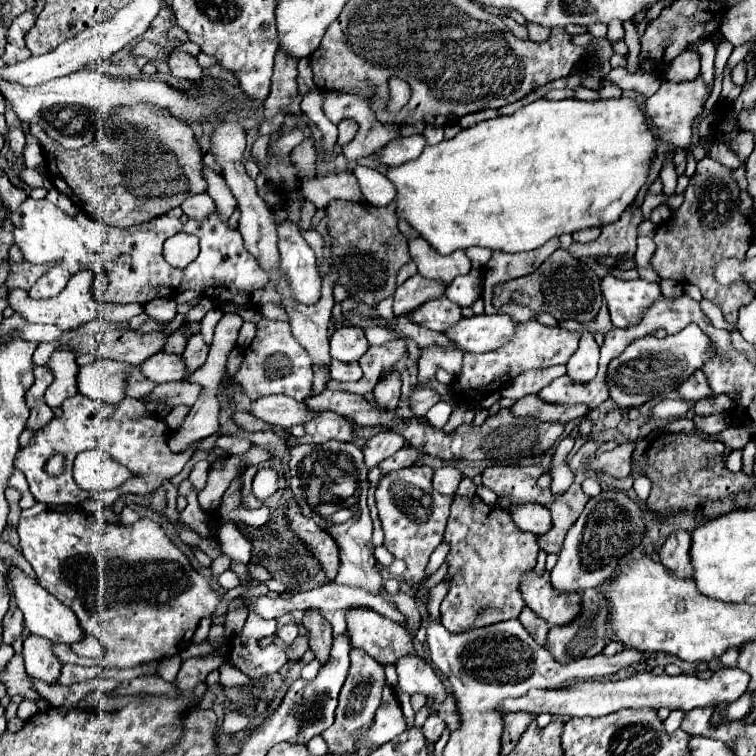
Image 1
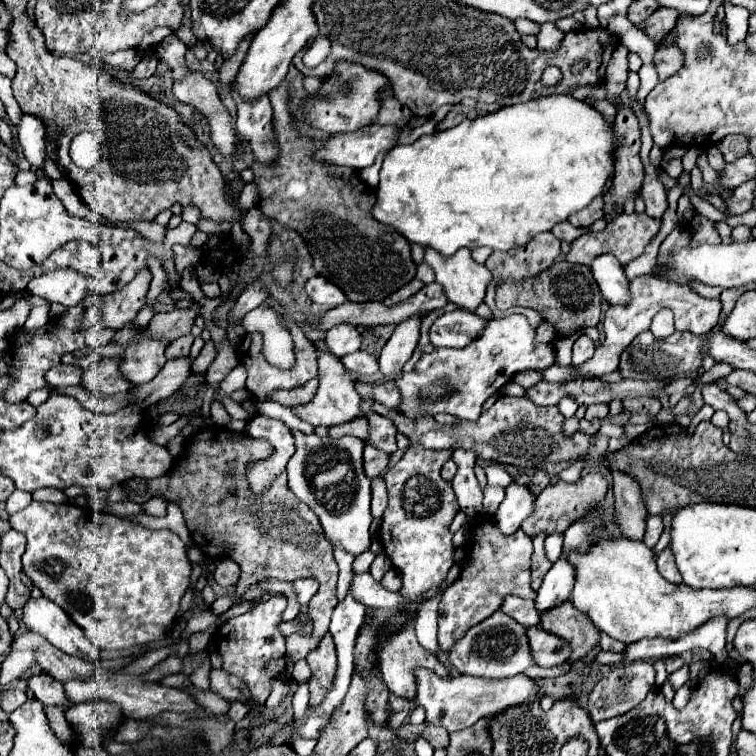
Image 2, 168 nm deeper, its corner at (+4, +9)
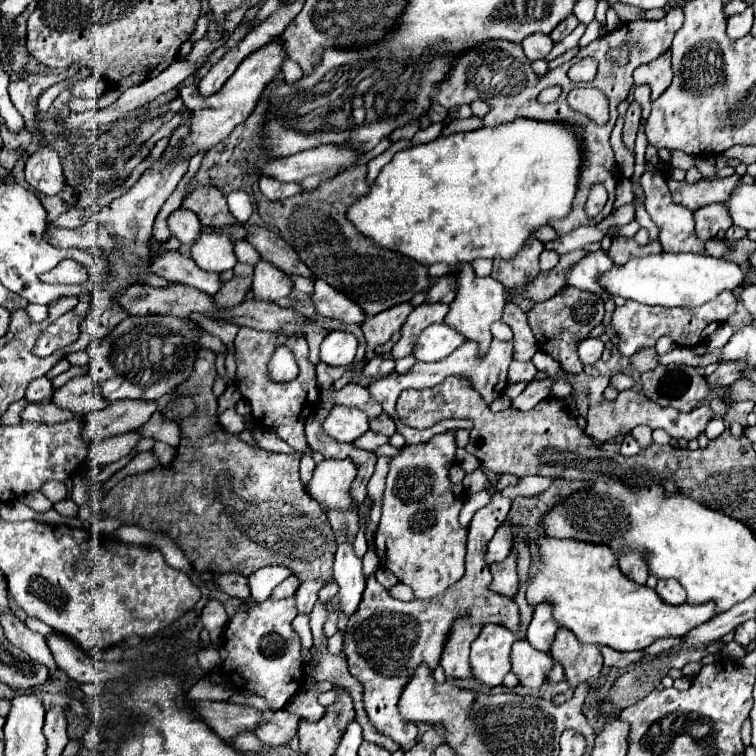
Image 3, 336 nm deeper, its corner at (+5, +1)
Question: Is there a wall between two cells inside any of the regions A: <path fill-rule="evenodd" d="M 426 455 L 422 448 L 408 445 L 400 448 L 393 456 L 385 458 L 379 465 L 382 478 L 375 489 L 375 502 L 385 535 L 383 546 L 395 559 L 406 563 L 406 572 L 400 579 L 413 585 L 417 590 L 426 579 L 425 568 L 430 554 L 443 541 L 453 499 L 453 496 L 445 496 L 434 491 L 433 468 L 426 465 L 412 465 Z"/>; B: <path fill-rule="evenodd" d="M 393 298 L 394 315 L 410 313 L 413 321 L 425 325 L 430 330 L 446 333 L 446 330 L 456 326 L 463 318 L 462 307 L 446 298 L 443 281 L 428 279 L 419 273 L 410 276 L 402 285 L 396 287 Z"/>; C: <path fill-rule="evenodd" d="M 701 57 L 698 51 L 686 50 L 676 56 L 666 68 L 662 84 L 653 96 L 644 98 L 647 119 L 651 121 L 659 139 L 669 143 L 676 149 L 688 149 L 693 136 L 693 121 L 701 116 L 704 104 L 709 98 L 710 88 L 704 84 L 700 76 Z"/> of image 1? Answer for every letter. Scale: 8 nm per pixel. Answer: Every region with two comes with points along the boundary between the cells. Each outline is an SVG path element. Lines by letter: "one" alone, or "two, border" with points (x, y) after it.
A: two, border (412, 466), (402, 467), (399, 470), (390, 470), (382, 475)
B: two, border (444, 296), (426, 301), (410, 313)
C: two, border (700, 76), (686, 81), (664, 80)

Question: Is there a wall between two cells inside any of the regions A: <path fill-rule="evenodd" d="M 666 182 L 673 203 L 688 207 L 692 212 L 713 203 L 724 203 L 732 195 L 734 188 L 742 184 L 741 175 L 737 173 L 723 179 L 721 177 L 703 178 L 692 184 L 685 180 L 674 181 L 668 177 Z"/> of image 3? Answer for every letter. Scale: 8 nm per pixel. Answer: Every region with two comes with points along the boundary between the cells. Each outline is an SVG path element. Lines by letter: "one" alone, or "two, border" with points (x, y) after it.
A: one

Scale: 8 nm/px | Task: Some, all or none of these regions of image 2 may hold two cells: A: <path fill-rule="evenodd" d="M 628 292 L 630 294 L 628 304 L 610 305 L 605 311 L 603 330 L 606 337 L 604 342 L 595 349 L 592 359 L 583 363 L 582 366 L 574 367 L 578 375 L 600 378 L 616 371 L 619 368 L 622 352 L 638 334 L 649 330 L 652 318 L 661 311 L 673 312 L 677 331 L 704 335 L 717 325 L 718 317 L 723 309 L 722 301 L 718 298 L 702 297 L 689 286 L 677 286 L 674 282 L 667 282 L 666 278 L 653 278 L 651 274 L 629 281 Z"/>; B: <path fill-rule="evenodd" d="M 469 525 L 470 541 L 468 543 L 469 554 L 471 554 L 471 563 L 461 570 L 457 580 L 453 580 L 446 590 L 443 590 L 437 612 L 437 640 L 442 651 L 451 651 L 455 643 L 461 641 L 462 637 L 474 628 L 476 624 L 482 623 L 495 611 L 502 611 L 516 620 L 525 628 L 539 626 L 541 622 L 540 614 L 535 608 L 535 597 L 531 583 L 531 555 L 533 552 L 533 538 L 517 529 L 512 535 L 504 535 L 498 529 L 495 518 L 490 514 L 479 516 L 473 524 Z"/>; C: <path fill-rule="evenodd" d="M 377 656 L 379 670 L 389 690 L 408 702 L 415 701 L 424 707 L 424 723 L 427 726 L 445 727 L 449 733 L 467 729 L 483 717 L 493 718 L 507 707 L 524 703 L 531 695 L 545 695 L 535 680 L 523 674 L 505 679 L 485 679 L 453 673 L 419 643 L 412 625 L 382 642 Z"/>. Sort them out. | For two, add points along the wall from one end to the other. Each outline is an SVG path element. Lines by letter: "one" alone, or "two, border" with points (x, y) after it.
A: one
B: two, border (534, 600), (515, 594), (508, 594), (502, 600), (498, 608), (499, 610)
C: two, border (452, 672), (449, 676), (444, 676), (428, 669), (419, 669), (415, 673), (415, 700)

